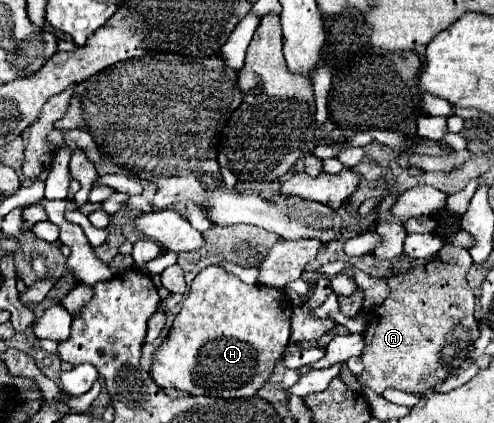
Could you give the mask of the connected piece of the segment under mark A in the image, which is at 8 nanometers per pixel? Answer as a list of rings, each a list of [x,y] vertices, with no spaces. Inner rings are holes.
[[[446,244],[432,260],[416,266],[408,274],[390,278],[390,294],[384,304],[368,312],[368,326],[364,330],[364,350],[360,354],[364,362],[364,372],[356,380],[382,396],[384,390],[396,388],[414,396],[426,396],[436,392],[436,388],[452,376],[472,354],[474,342],[478,338],[478,322],[474,318],[474,292],[466,282],[472,258],[468,250],[454,248]]]

